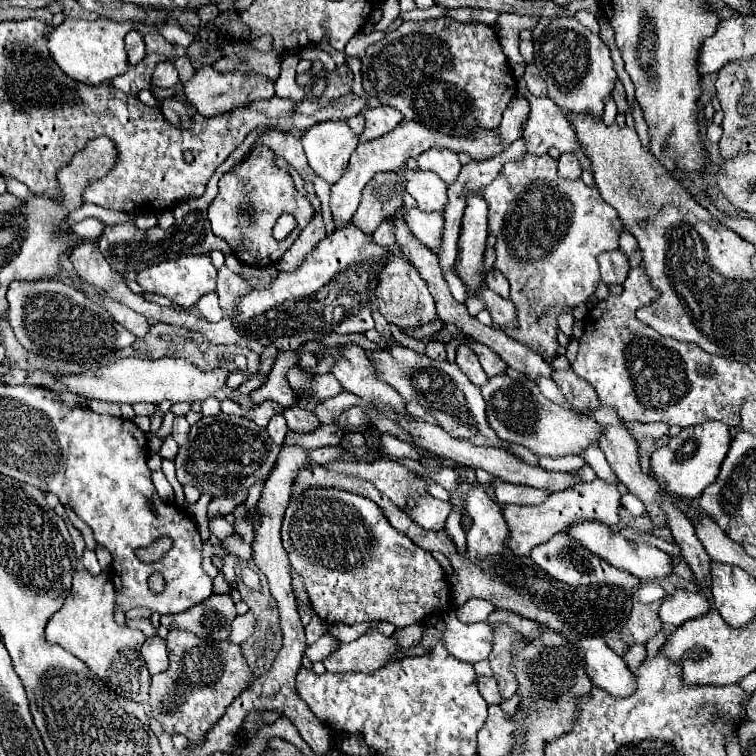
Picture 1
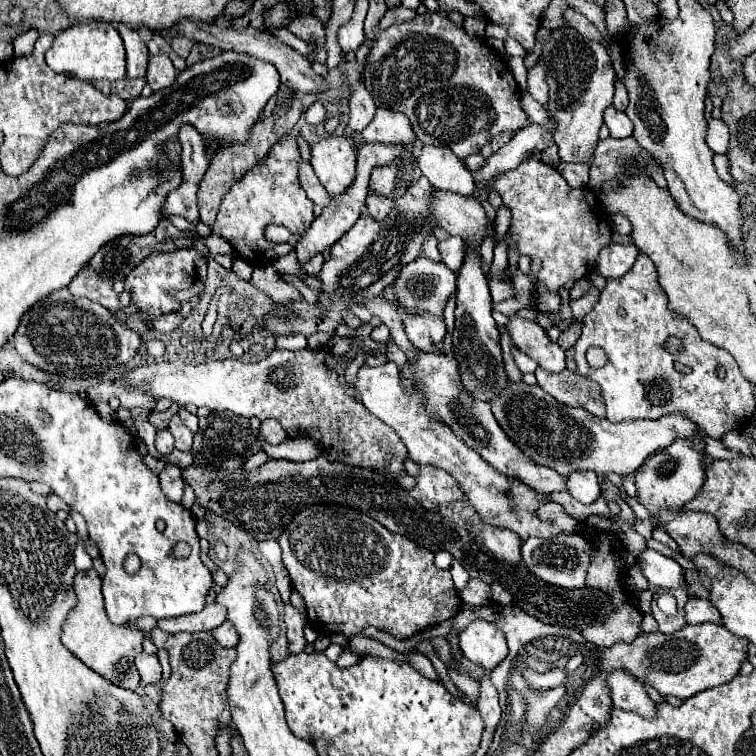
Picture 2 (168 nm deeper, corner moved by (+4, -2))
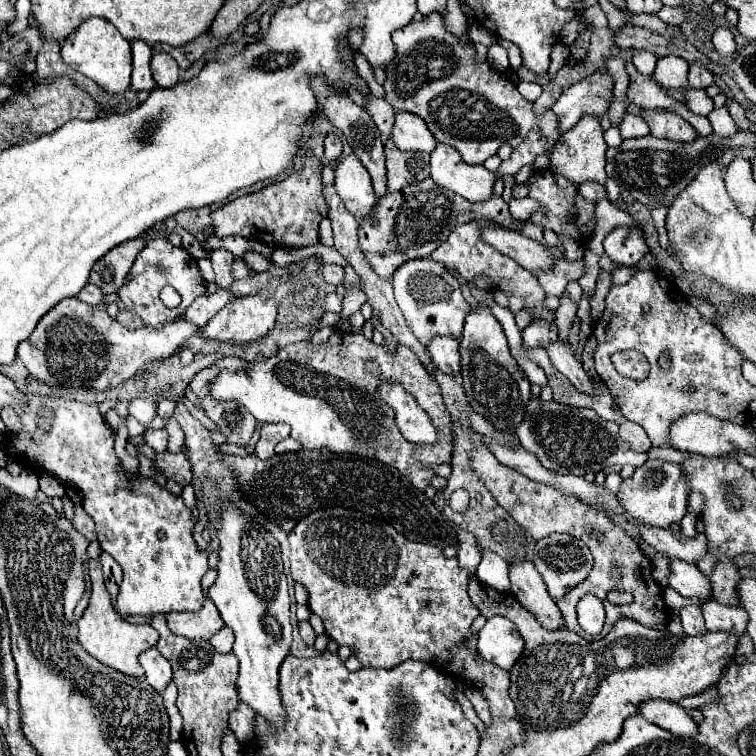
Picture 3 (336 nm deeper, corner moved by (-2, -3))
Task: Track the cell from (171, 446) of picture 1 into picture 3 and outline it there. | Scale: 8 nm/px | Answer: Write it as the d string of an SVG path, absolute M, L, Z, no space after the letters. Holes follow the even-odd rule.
M149 429L149 431L145 431L143 439L145 439L145 443L147 443L149 447L153 447L155 451L165 451L165 449L167 449L167 431L165 431L165 429L157 429L157 431Z

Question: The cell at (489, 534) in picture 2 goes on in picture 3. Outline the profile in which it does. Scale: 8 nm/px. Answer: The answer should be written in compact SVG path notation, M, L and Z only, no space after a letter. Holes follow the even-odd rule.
M529 561L511 565L509 569L511 577L511 591L517 597L517 601L527 607L533 617L547 627L549 631L557 631L565 627L563 615L551 595L547 593L547 585L543 583L543 577L537 573L535 565Z

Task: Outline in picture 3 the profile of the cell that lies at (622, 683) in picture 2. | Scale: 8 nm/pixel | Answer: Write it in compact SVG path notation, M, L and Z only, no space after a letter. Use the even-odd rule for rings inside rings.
M651 699L651 701L645 701L641 707L639 707L639 713L655 723L655 725L661 725L665 731L671 731L673 735L679 735L679 737L691 737L691 735L697 735L699 733L699 727L697 723L691 719L691 715L677 703L671 703L671 701L659 701L659 699Z

